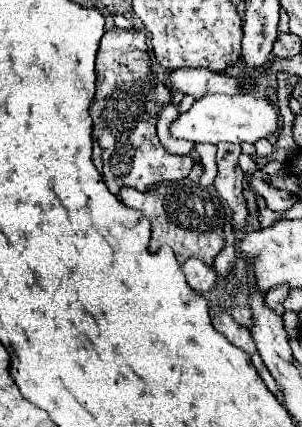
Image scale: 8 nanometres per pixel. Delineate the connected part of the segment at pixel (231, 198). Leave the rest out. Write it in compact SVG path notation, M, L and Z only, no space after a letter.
M220 144L218 146L218 174L214 178L214 188L216 192L228 202L228 206L234 212L234 228L242 230L248 210L246 210L246 200L244 200L244 172L238 166L238 156L240 156L240 144Z

